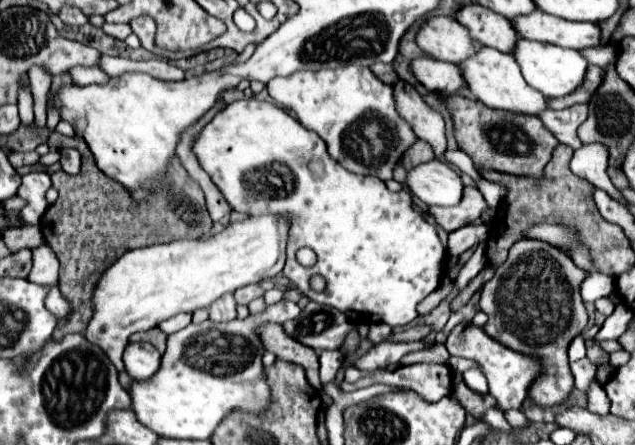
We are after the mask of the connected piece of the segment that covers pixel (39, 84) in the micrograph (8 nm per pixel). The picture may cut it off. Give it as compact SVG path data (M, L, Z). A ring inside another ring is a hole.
M33 67L29 71L29 81L31 81L31 91L35 99L35 123L37 127L45 129L47 127L47 113L45 113L45 99L51 89L51 75L47 75L43 69Z

